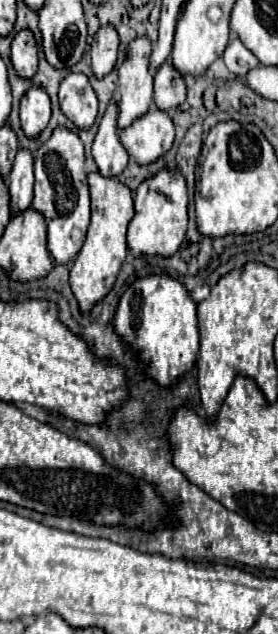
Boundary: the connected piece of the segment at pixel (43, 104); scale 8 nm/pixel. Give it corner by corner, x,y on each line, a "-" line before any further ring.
31,86
21,98
21,126
29,138
35,138
49,122
51,102
41,86

